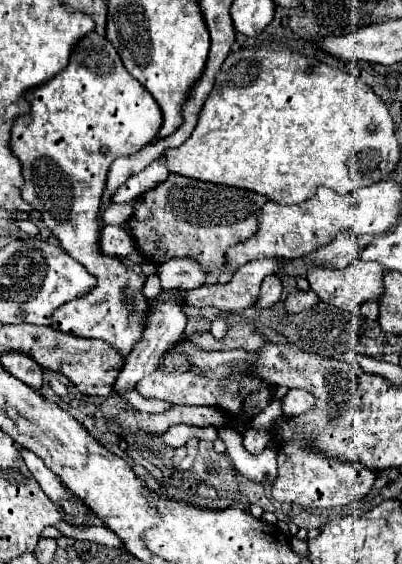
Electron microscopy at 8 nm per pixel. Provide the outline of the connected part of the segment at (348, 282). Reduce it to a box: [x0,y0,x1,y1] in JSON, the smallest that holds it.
[309,258,385,312]

